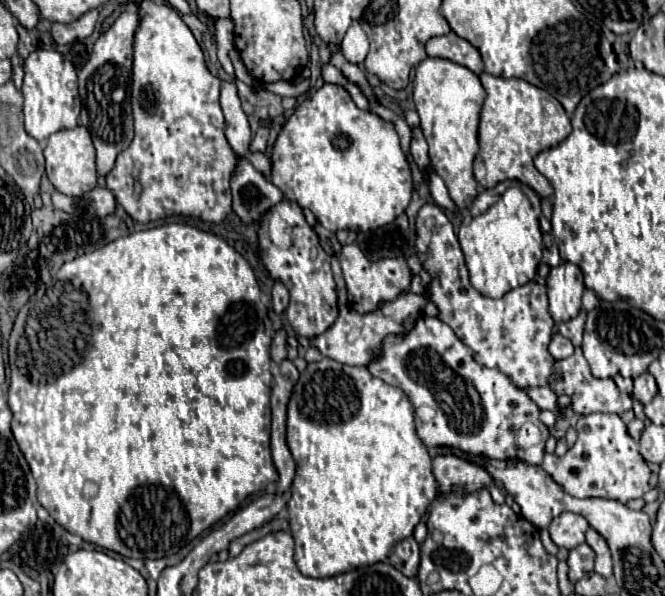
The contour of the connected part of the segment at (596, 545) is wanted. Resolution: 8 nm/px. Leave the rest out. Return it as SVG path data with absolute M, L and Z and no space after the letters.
M589 528L587 530L587 544L597 554L597 558L595 558L595 572L601 574L603 578L609 578L613 574L613 560L611 560L611 550L609 550L605 538L601 538L601 534L597 534L597 530Z

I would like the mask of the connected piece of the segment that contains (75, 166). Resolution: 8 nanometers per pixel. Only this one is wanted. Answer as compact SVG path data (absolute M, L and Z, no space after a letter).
M75 126L69 130L55 132L45 146L45 162L47 162L47 176L55 190L67 196L81 196L97 186L97 170L95 170L95 148L91 134L85 126Z

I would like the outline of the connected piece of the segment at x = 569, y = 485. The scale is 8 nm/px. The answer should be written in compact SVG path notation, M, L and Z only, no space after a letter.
M587 414L581 416L577 426L577 442L565 456L545 454L543 470L563 486L563 490L575 498L611 498L617 502L629 502L641 498L649 490L649 466L639 454L639 442L627 432L627 426L617 414Z

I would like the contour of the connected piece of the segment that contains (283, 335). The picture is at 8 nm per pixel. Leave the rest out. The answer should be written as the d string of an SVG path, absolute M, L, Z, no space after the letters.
M279 330L275 336L273 336L273 342L271 342L271 360L281 364L285 358L287 358L287 332L285 330Z

